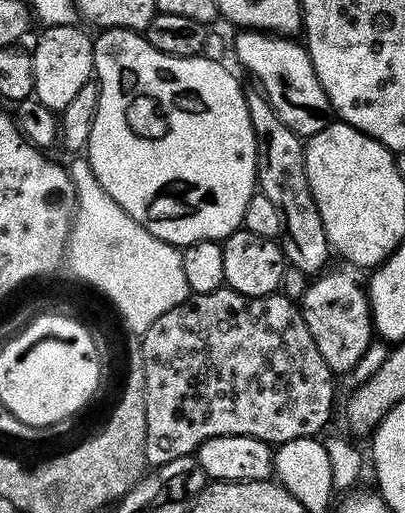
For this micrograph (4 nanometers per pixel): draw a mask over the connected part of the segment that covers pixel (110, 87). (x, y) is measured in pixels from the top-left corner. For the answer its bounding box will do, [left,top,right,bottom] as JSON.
[88,29,258,247]

